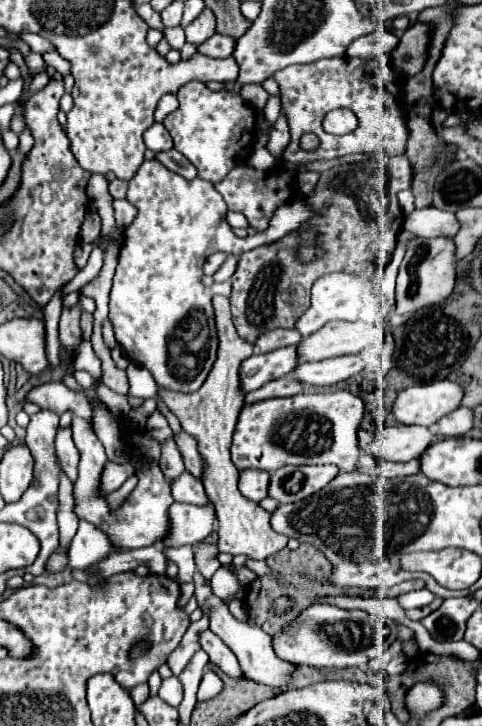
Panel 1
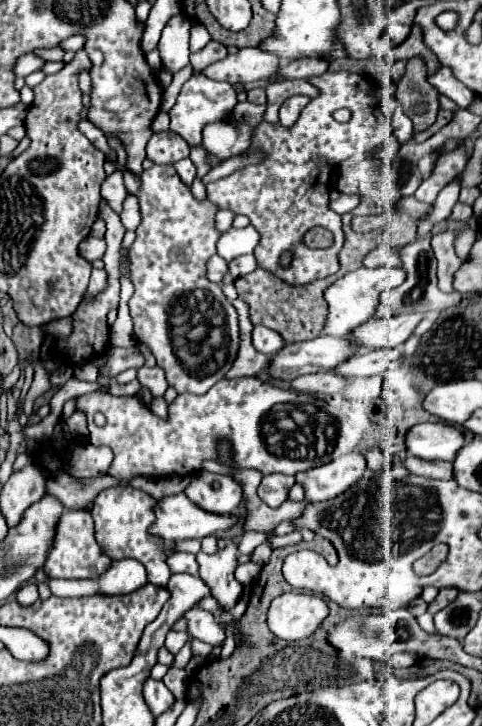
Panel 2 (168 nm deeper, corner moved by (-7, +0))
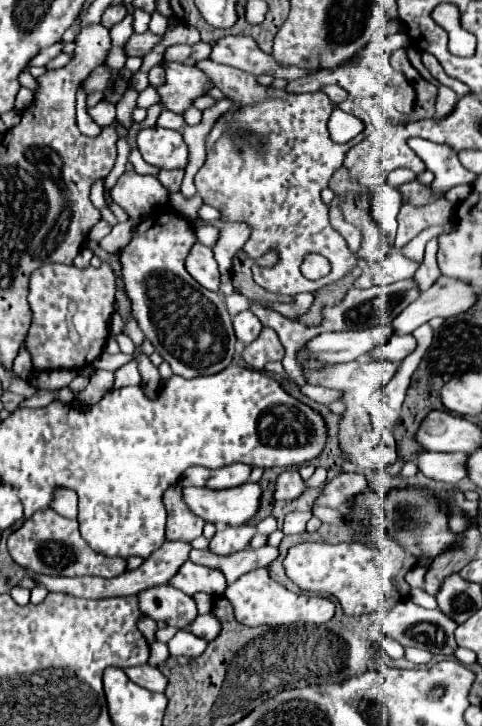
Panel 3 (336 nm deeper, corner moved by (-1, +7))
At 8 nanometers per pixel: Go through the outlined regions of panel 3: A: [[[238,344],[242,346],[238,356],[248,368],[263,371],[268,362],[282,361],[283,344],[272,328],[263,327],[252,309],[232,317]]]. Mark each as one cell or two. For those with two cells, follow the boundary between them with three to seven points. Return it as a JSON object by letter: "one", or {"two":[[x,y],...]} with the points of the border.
{"A":{"two":[[264,327],[252,341],[242,346]]}}

